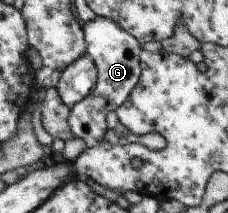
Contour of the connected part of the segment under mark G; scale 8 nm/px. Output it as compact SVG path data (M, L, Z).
M94 16L92 20L84 22L81 30L85 41L85 53L95 65L97 80L90 93L69 109L67 124L73 137L83 139L85 147L89 148L104 137L106 113L122 105L130 90L138 85L141 45L115 21L102 16Z

